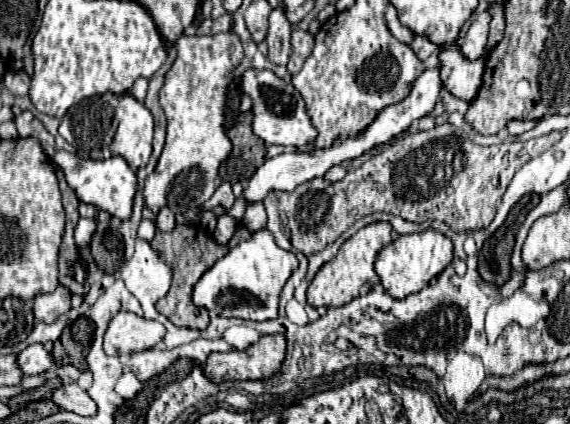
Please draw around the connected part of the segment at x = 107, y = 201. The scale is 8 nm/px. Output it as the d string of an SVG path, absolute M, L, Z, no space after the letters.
M58 150L54 154L54 164L64 172L68 186L76 192L78 200L84 204L92 204L98 210L104 210L118 220L126 220L132 214L132 200L136 192L136 174L128 168L122 156L112 156L108 160L84 160L66 150Z

